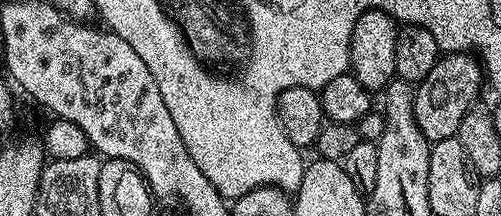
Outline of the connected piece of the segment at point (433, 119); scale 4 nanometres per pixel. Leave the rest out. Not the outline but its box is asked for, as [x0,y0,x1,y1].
[414,51,485,144]

